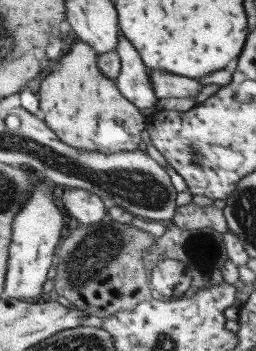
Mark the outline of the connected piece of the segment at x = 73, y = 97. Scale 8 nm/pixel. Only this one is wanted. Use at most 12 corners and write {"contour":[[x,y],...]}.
{"contour":[[78,38],[42,79],[40,117],[62,142],[136,150],[149,118]]}

